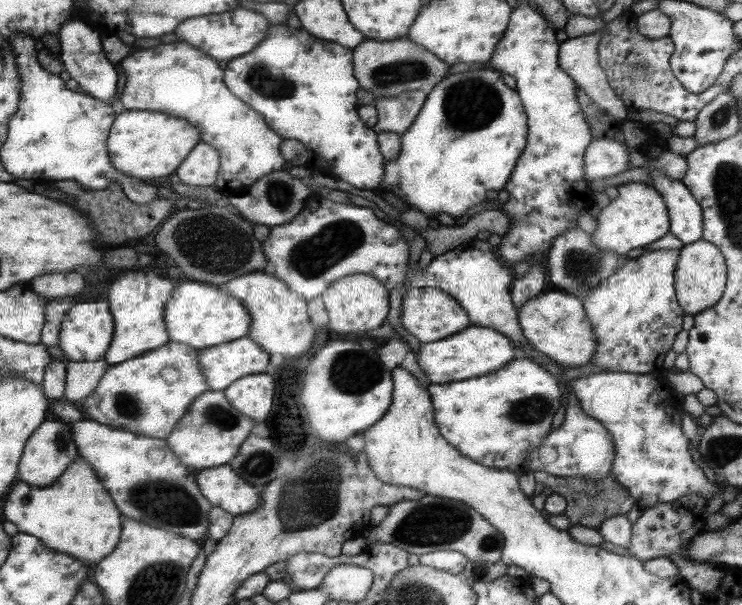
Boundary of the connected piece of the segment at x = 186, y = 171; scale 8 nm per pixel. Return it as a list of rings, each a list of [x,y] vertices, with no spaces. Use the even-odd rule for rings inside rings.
[[[200,142],[183,164],[176,169],[176,174],[182,184],[188,186],[212,186],[218,178],[220,171],[220,154],[214,146]]]

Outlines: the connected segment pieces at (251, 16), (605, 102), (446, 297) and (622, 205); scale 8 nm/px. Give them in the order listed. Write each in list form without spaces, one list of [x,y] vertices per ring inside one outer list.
[[[238,8],[238,10],[230,10],[228,14],[216,14],[216,16],[210,14],[204,18],[190,18],[188,22],[179,26],[180,30],[176,30],[178,40],[186,41],[206,54],[212,54],[211,58],[225,64],[256,49],[256,46],[267,38],[270,22],[254,10]]]
[[[602,29],[586,36],[579,36],[578,38],[564,37],[563,44],[560,45],[561,67],[575,80],[580,89],[584,89],[586,95],[594,101],[594,105],[598,106],[601,110],[606,110],[610,116],[614,116],[613,118],[616,122],[624,122],[631,110],[612,91],[606,72],[600,67],[597,50],[600,40],[602,40]]]
[[[414,288],[404,298],[402,326],[420,342],[443,341],[444,338],[454,336],[456,332],[463,332],[470,326],[468,317],[467,311],[455,298],[438,288]]]
[[[624,183],[617,187],[618,197],[612,200],[608,206],[598,214],[598,227],[592,234],[592,242],[596,248],[604,252],[614,252],[623,260],[632,248],[645,248],[648,244],[660,240],[664,234],[668,234],[668,210],[663,196],[655,190],[655,187],[645,183]]]

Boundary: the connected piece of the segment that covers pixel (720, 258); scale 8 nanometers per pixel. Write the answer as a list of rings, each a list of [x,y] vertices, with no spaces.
[[[703,238],[692,244],[683,245],[675,276],[675,290],[686,314],[697,315],[714,306],[723,297],[726,284],[726,256],[715,245]]]

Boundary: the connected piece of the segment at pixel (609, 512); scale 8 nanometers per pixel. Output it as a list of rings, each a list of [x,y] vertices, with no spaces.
[[[544,470],[533,472],[540,489],[550,487],[551,492],[563,495],[567,499],[565,515],[571,524],[580,524],[588,528],[598,529],[598,526],[612,516],[625,515],[634,508],[634,499],[628,494],[626,487],[622,486],[614,477],[606,475],[602,479],[588,477],[561,477],[548,474]]]

